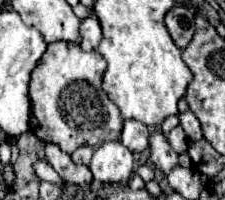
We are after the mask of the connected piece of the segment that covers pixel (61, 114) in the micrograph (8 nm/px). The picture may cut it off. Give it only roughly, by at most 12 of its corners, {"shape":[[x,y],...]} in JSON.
{"shape":[[53,42],[31,74],[33,132],[71,154],[117,140],[99,52]]}

